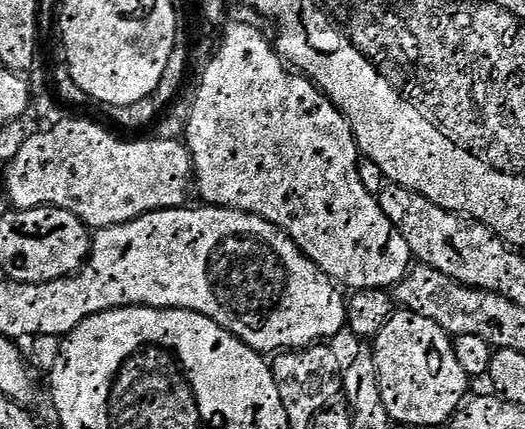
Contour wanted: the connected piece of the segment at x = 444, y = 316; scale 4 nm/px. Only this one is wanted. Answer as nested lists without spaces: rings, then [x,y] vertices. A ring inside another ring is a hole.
[[[414,264],[399,280],[394,294],[398,297],[399,307],[440,324],[440,328],[444,328],[447,334],[474,334],[478,340],[482,340],[486,330],[490,330],[490,314],[494,314],[494,318],[502,318],[502,310],[506,310],[506,306],[498,306],[498,302],[494,302],[494,292],[462,286],[456,280],[444,276],[444,272],[421,264]]]

